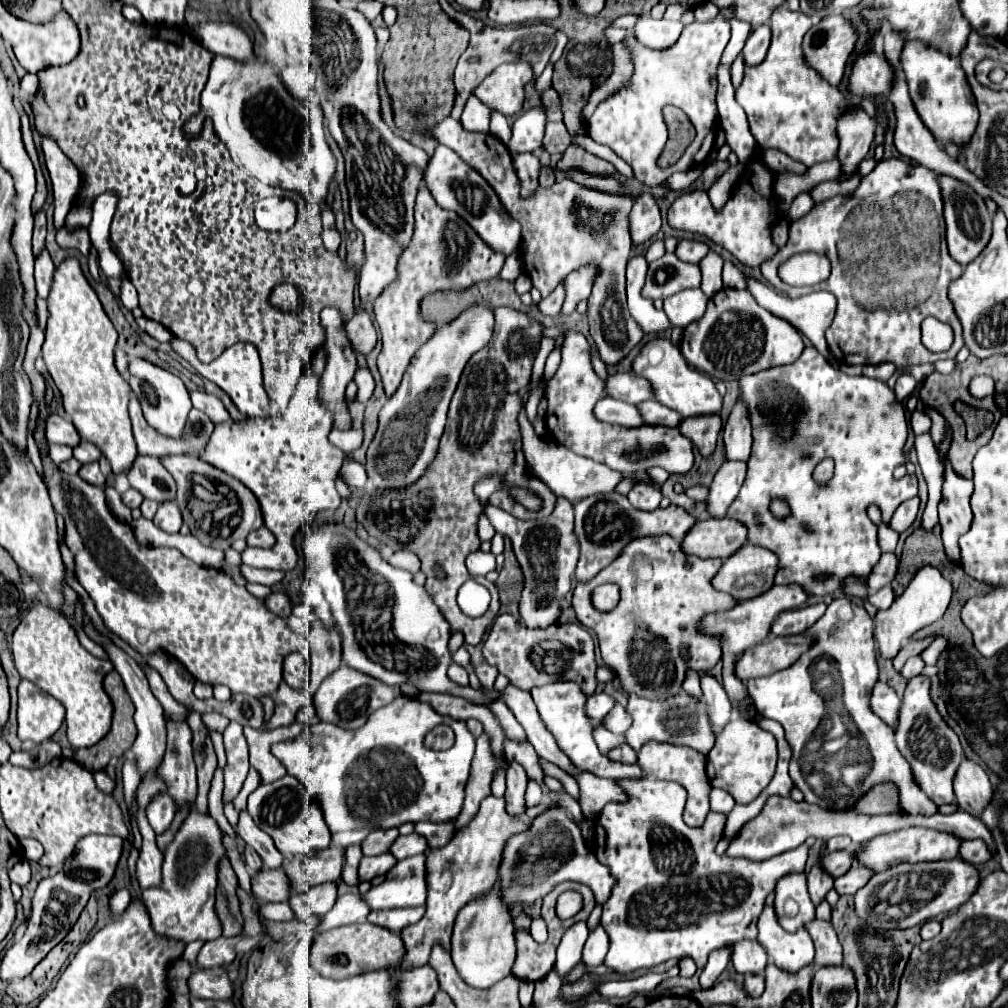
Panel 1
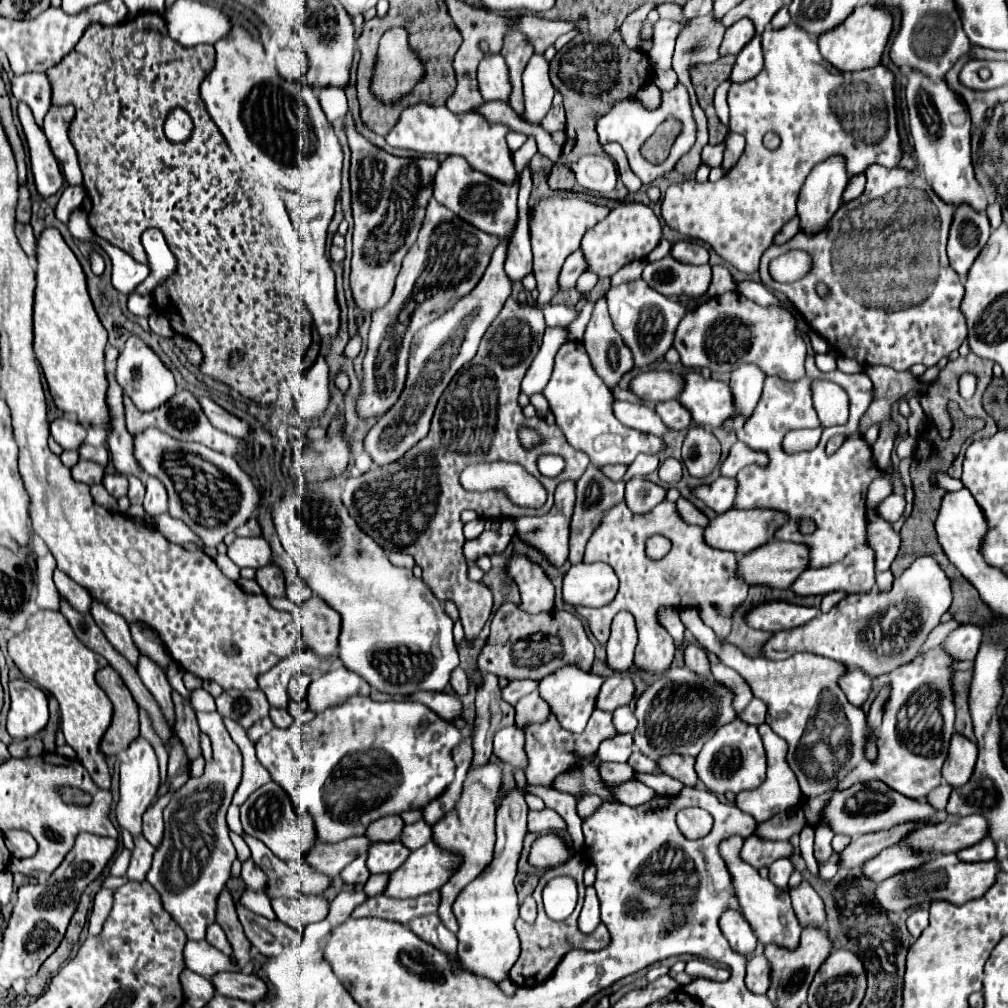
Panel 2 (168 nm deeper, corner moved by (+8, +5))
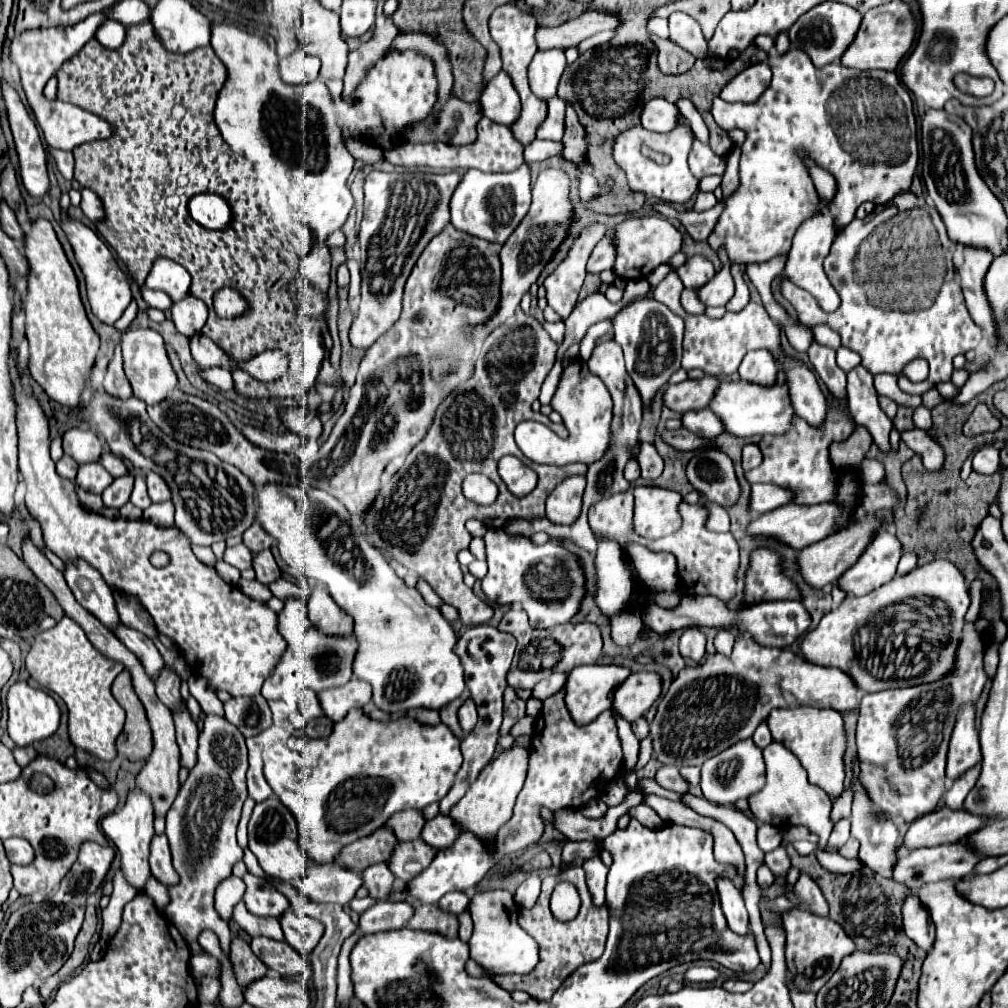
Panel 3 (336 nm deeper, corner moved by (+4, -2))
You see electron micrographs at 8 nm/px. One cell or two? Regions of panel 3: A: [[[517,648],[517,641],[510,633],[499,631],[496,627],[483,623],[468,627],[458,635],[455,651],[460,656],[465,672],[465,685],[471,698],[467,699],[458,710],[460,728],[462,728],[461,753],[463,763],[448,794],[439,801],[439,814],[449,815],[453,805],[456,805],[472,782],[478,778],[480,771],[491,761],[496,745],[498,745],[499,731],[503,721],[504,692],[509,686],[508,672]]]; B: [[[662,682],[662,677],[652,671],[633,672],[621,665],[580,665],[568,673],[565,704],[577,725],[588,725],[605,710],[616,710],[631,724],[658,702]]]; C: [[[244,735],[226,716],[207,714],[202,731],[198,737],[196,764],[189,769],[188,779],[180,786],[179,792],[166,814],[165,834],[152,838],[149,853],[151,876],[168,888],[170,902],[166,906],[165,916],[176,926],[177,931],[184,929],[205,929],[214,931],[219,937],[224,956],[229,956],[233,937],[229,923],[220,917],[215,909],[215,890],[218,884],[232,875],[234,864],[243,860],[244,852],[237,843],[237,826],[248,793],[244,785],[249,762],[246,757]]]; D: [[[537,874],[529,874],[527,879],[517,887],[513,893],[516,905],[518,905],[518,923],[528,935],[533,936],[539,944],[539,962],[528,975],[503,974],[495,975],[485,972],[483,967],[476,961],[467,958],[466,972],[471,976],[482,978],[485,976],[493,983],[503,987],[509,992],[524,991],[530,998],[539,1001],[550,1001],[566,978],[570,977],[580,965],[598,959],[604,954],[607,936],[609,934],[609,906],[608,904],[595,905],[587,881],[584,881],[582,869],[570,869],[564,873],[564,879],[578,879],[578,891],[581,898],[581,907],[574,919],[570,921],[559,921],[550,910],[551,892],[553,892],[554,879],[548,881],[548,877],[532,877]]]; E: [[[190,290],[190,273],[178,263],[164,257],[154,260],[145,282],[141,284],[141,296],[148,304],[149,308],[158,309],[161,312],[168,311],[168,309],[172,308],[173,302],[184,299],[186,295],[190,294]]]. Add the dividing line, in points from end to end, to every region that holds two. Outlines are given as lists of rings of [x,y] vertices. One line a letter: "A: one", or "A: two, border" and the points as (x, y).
A: two, border (471, 697), (476, 706), (476, 722), (470, 731), (462, 736)
B: two, border (633, 672), (614, 690), (612, 694), (613, 709)
C: two, border (165, 834), (164, 836), (168, 841), (171, 863), (179, 879), (176, 884), (167, 887)
D: two, border (542, 877), (540, 891), (535, 902), (531, 907), (520, 909)
E: two, border (141, 285), (163, 290), (173, 301)

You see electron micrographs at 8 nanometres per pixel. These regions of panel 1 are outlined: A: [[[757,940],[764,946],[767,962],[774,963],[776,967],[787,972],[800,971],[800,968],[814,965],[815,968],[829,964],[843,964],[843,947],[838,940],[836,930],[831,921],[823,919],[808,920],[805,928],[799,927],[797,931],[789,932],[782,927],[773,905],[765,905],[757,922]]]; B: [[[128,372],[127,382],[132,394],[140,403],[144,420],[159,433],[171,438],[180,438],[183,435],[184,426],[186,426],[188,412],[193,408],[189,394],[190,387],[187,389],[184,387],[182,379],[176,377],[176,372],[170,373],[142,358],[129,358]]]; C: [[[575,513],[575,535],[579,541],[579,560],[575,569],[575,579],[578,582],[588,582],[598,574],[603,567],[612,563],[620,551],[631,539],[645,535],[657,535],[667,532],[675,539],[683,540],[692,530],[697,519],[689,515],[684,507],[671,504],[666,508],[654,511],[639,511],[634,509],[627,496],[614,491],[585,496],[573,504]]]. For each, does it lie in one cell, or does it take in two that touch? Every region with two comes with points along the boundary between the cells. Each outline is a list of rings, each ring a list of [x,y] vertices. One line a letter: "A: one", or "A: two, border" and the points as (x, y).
A: two, border (805, 927), (813, 943), (814, 964)
B: one
C: one

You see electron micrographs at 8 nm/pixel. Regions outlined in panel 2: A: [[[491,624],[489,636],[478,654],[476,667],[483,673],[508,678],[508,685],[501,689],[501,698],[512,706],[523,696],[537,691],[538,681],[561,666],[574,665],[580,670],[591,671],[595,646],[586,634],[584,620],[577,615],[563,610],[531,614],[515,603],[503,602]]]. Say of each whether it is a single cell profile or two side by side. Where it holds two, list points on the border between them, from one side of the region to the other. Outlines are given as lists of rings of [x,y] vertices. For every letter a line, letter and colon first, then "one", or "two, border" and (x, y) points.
A: two, border (509, 681), (518, 678), (533, 678), (537, 681)

